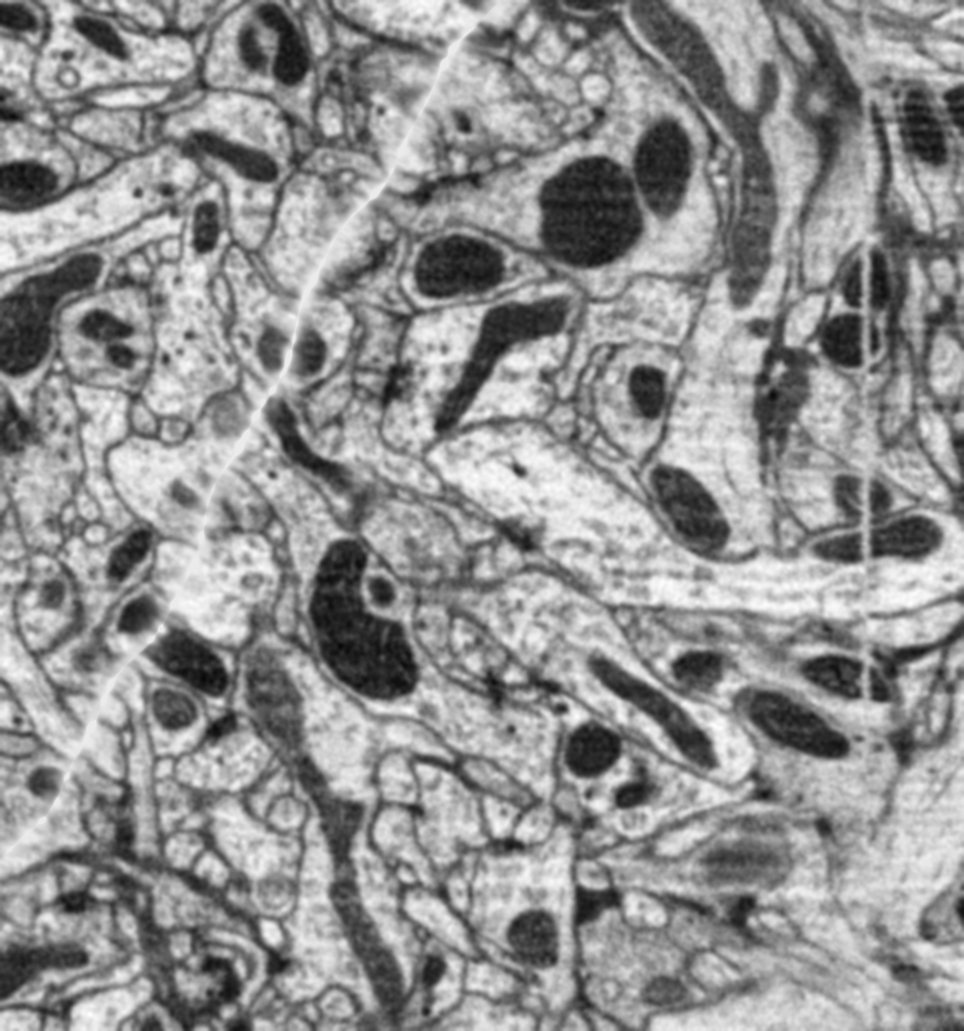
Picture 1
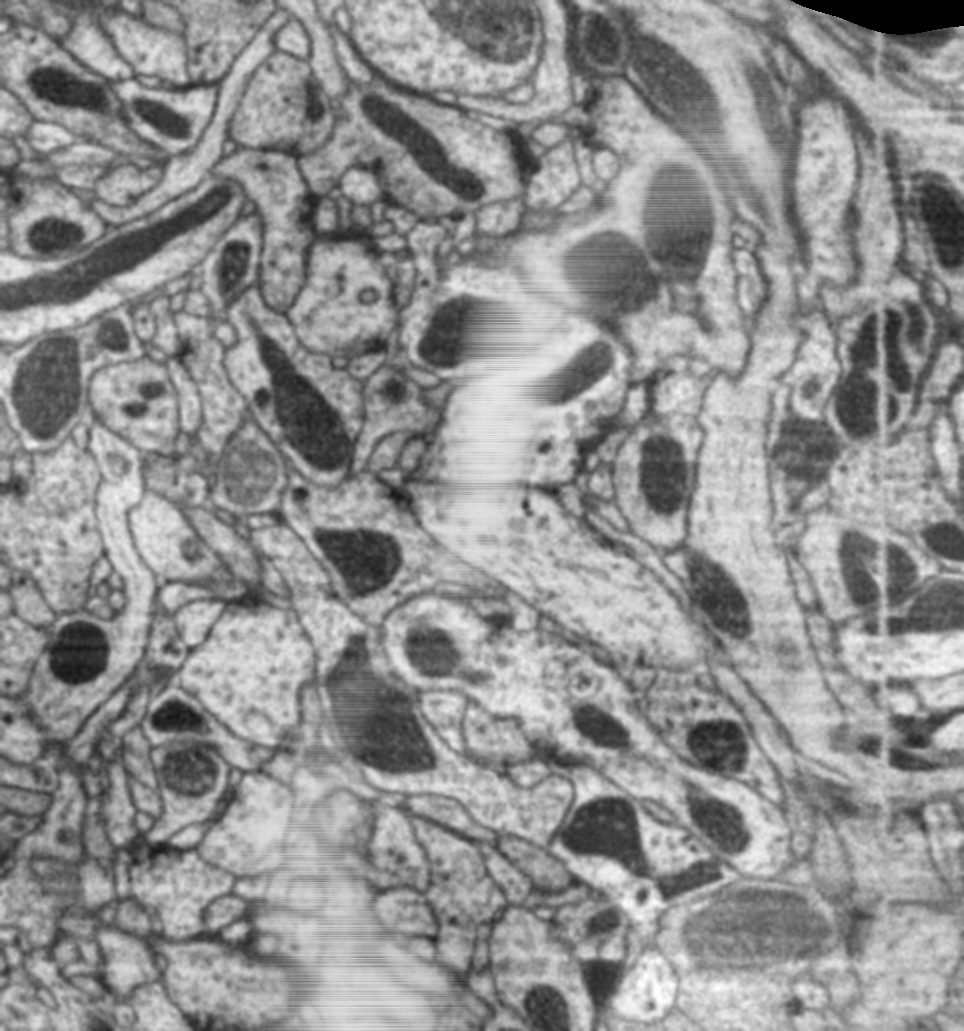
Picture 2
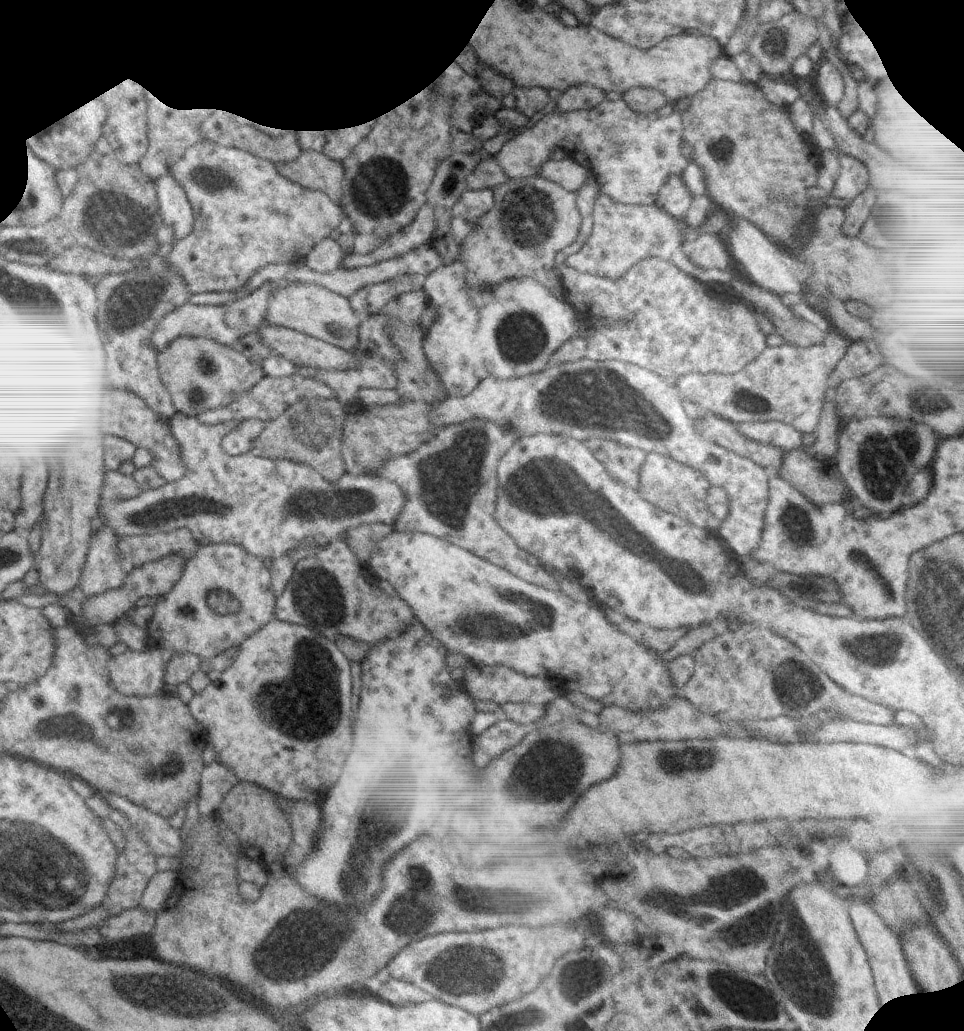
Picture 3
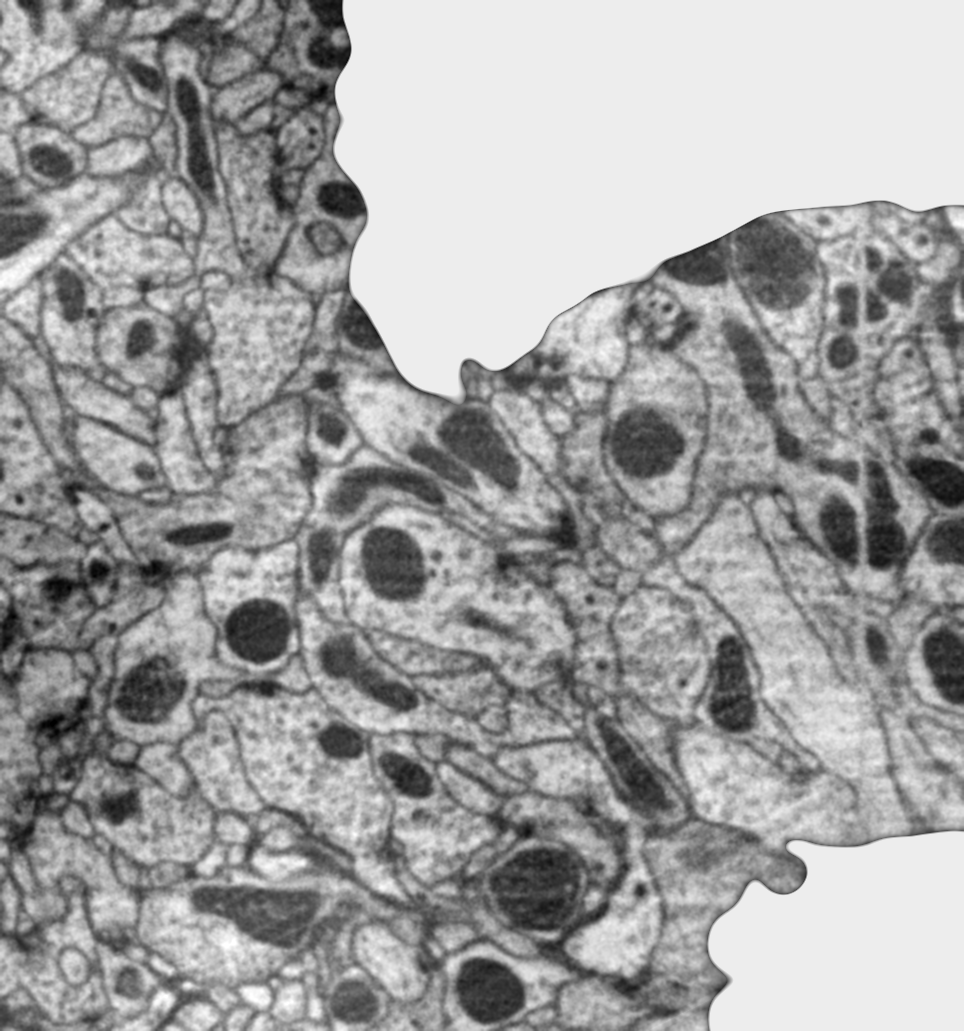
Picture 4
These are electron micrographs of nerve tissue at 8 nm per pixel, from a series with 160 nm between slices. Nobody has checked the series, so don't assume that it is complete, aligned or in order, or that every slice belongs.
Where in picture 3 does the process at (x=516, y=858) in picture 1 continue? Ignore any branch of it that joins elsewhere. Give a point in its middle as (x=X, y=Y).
(x=885, y=392)

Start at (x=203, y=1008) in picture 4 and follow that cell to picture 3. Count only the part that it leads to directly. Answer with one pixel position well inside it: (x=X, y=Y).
(x=831, y=83)

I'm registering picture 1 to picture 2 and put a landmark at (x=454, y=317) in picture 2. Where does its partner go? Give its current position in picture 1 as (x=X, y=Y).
(x=439, y=245)

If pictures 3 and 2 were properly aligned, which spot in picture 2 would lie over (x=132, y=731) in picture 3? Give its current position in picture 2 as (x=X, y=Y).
(x=412, y=159)

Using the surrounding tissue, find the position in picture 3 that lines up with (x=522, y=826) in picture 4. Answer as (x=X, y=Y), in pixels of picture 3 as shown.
(x=825, y=463)

